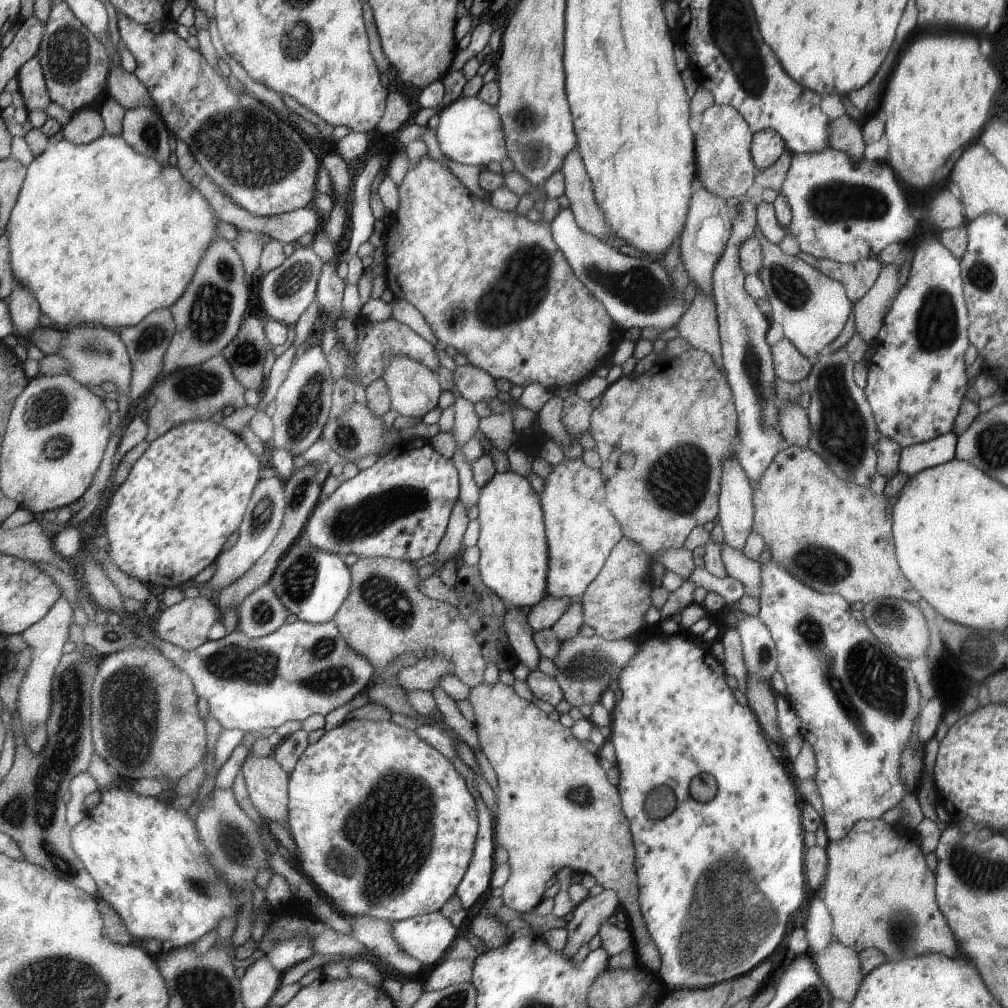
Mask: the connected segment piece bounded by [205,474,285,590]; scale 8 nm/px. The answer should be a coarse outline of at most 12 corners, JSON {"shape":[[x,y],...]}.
{"shape":[[282,481],[254,489],[238,542],[216,562],[208,590],[249,572],[273,544],[284,518]]}

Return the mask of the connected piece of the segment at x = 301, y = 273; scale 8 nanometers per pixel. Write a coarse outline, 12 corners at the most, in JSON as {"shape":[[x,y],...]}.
{"shape":[[297,245],[258,288],[259,310],[290,328],[317,294],[322,260]]}

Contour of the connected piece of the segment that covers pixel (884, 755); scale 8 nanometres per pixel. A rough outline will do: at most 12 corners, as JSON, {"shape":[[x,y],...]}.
{"shape":[[774,559],[759,617],[829,841],[904,798],[910,670]]}

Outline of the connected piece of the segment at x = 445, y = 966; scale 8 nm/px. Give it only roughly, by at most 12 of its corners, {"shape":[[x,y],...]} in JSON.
{"shape":[[446,959],[423,978],[423,992],[471,982],[474,960]]}

